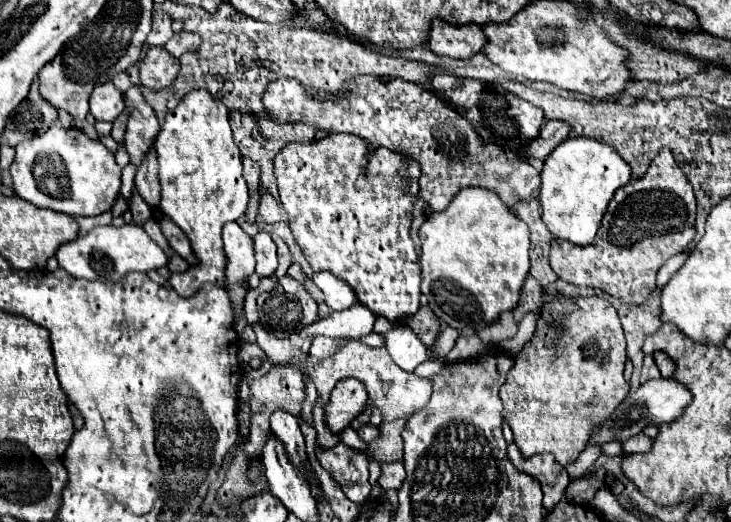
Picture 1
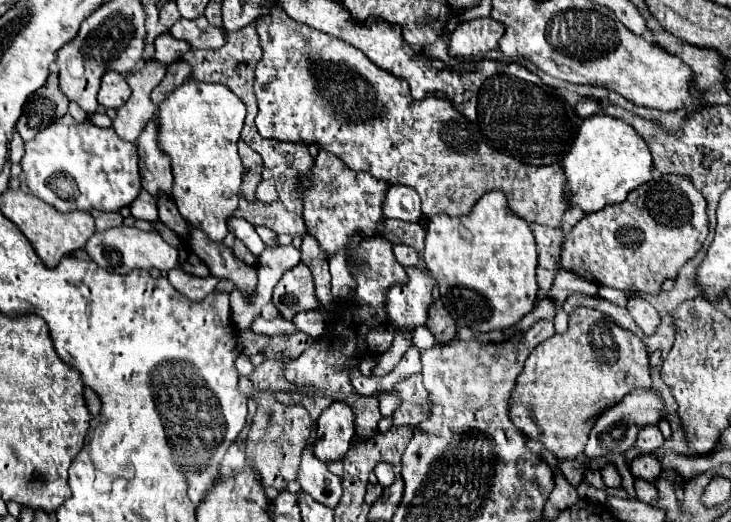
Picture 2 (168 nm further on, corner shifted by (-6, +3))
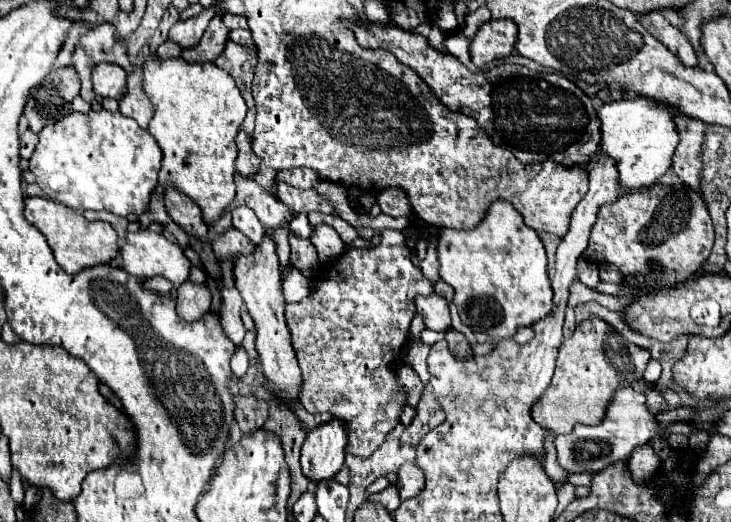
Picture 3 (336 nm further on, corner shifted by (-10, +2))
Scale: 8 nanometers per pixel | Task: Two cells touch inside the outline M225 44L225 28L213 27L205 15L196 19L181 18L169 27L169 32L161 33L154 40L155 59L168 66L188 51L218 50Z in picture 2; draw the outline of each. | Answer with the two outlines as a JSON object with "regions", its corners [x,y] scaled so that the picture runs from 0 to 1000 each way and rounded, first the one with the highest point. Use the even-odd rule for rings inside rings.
{"regions":[[[[280,29],[268,36],[248,34],[231,52],[239,75],[260,82],[263,96],[298,96],[309,84],[308,54],[291,52]]],[[[231,61],[220,63],[213,77],[212,113],[223,123],[234,125],[242,113],[250,111],[252,103],[263,96],[260,82],[249,75],[239,75]]]]}

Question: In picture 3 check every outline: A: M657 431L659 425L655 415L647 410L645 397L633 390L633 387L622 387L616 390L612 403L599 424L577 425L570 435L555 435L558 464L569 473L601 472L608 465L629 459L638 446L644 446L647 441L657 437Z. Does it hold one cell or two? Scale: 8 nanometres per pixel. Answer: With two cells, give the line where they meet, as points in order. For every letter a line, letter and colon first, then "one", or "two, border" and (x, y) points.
A: one

